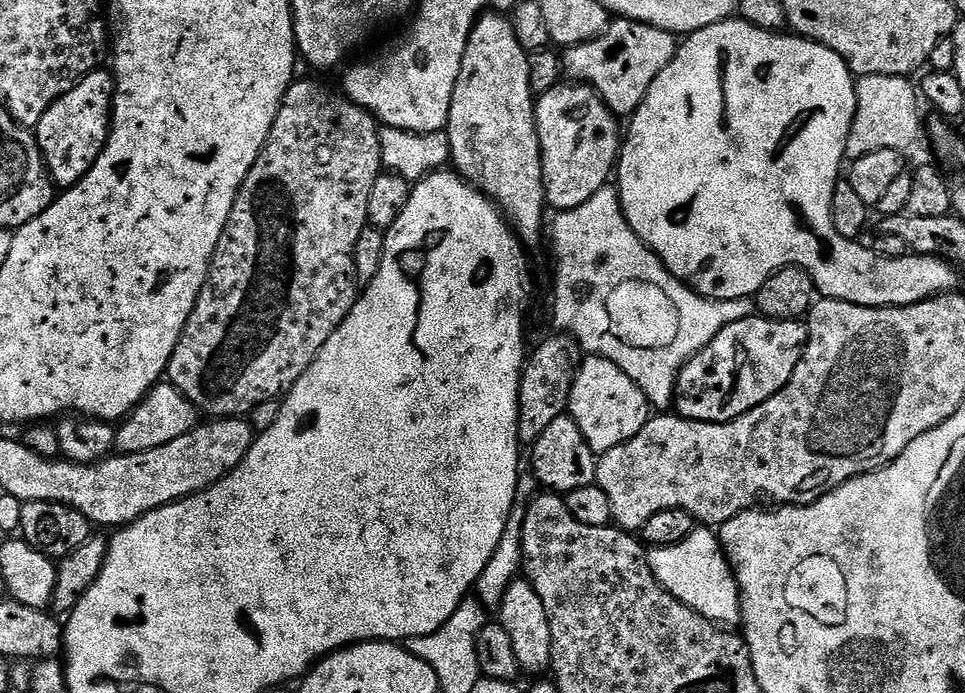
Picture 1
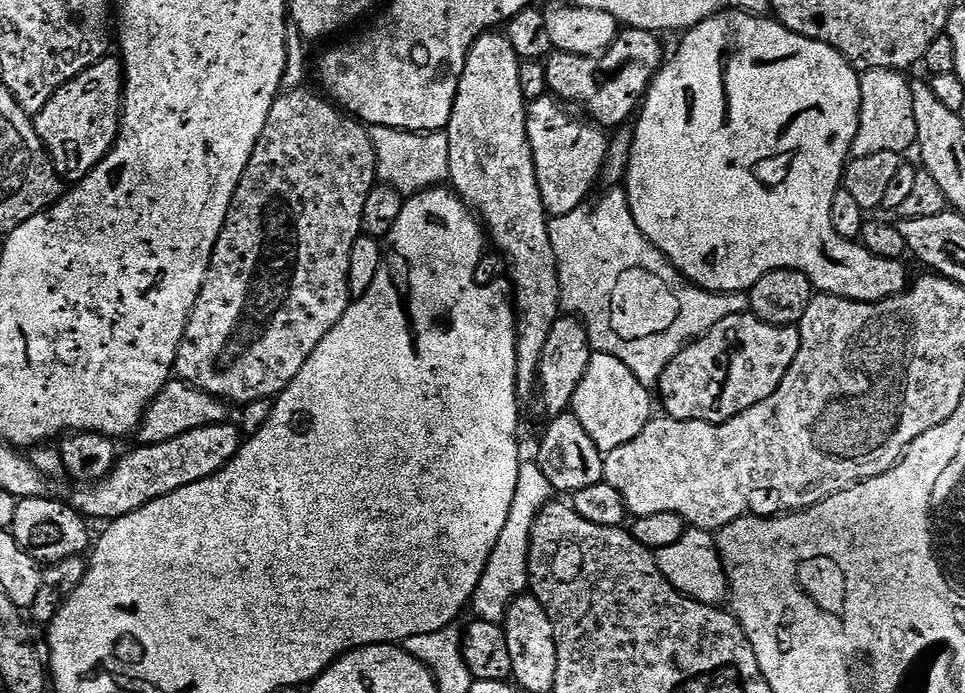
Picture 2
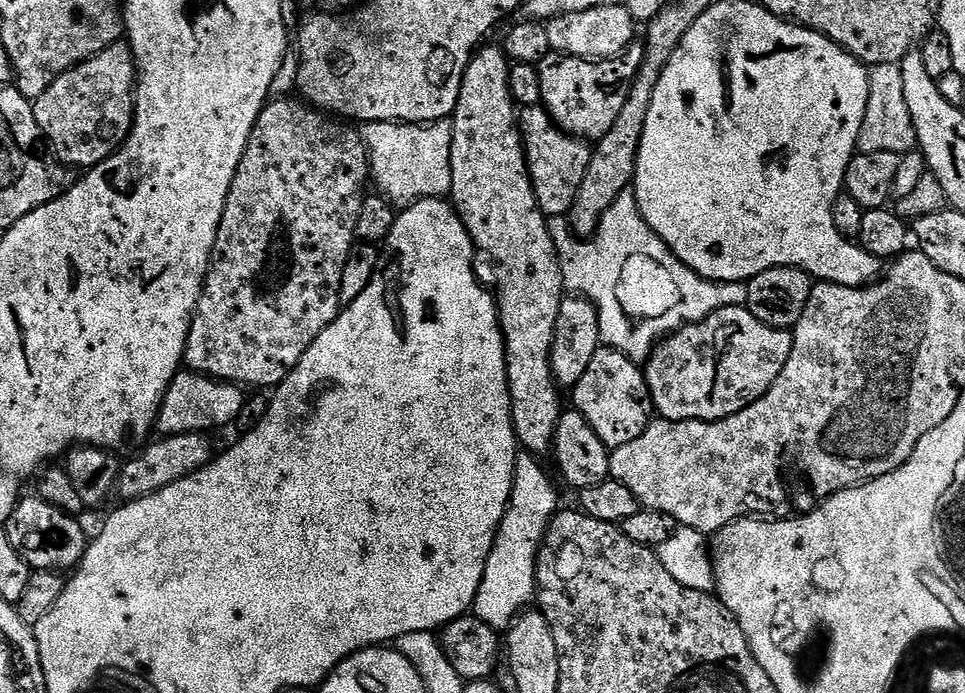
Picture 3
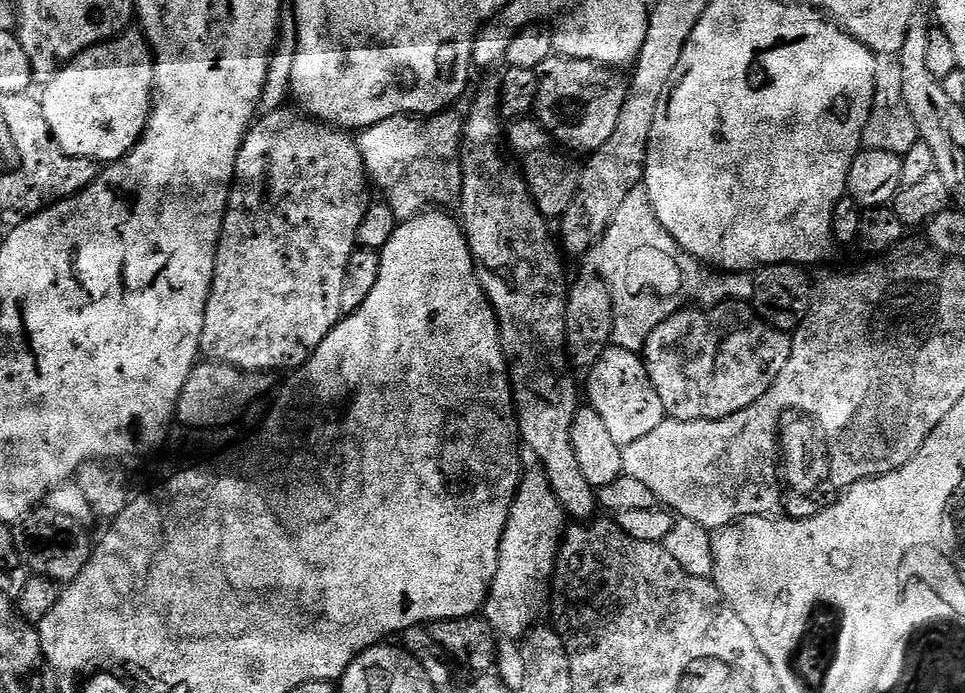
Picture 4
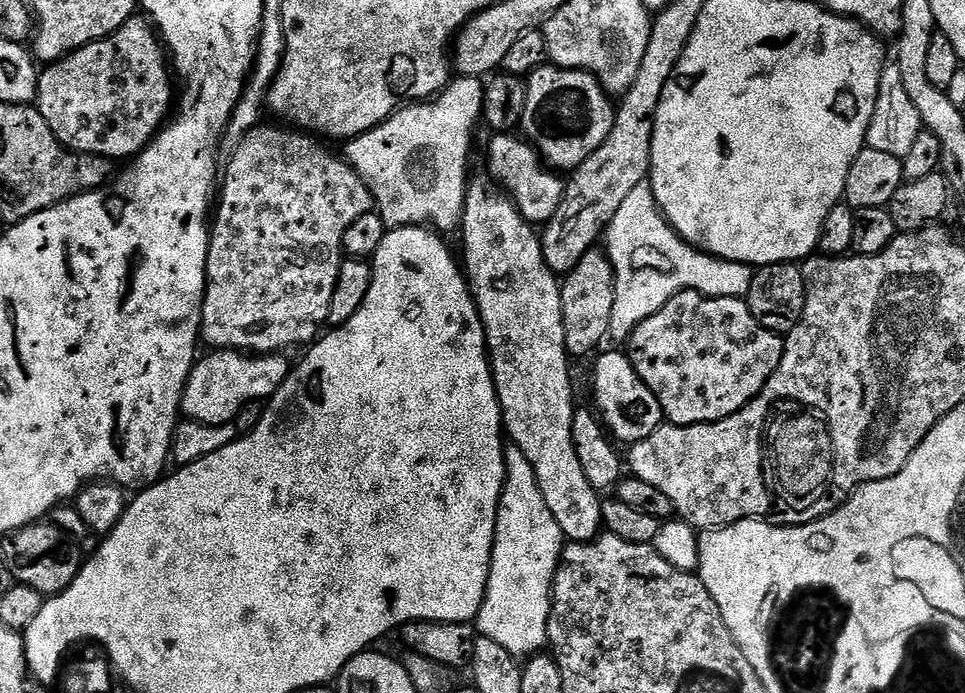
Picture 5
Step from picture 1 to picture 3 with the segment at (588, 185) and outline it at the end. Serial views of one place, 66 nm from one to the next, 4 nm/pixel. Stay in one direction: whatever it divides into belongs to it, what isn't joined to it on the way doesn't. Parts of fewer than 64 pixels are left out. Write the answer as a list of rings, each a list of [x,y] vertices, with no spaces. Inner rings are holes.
[[[543,106],[520,108],[518,123],[520,138],[524,142],[524,157],[528,159],[528,175],[532,177],[538,206],[545,217],[567,217],[578,198],[582,178],[586,178],[586,170],[592,161],[589,141],[566,134],[552,121],[548,109]]]

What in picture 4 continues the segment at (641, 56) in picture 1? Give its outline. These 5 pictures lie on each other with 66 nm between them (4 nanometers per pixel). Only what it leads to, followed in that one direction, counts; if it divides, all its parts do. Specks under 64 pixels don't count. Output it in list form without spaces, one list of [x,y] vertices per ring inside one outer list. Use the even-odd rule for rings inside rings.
[[[550,54],[542,62],[538,62],[536,67],[536,81],[538,82],[538,102],[536,103],[536,110],[534,118],[538,123],[544,127],[545,132],[552,137],[553,141],[565,153],[573,154],[572,152],[584,152],[583,154],[591,154],[597,152],[603,144],[610,139],[610,134],[614,134],[614,125],[618,123],[618,114],[622,114],[622,102],[626,98],[626,90],[628,89],[628,83],[631,80],[631,73],[624,70],[619,72],[619,67],[601,66],[599,64],[588,64],[584,60],[566,60],[555,54]]]

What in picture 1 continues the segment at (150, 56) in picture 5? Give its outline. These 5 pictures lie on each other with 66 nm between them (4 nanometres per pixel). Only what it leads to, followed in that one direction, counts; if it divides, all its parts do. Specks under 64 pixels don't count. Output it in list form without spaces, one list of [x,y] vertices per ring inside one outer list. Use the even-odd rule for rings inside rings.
[[[100,71],[87,72],[85,76],[75,81],[68,92],[59,96],[50,106],[50,110],[42,114],[34,129],[36,145],[44,155],[44,165],[48,167],[48,174],[52,178],[53,185],[61,189],[72,187],[92,169],[98,154],[102,154],[108,141],[108,131],[112,128],[112,96],[116,93],[116,82],[111,71]]]

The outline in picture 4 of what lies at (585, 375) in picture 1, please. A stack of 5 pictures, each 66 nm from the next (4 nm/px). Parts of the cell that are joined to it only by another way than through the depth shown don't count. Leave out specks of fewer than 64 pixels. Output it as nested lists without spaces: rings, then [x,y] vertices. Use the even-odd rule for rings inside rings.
[[[609,346],[604,353],[587,369],[588,400],[587,407],[598,414],[602,426],[606,428],[610,438],[623,450],[630,442],[638,442],[638,438],[646,438],[650,430],[654,430],[666,418],[664,407],[650,382],[648,372],[644,369],[644,361],[639,355],[625,348]]]

